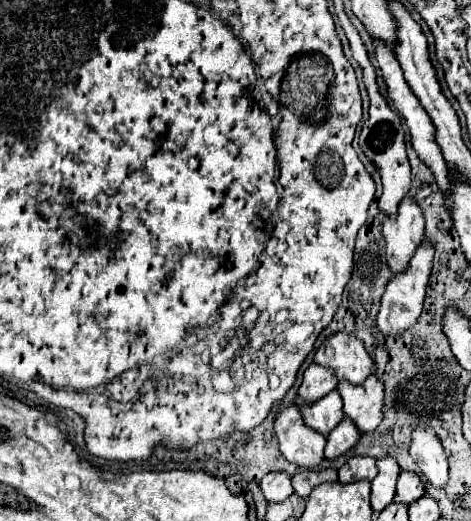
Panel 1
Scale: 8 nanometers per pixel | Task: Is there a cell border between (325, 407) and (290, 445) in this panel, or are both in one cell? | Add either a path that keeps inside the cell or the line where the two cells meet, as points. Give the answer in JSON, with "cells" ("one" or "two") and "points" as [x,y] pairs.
{"cells":"two","points":[[295,404],[299,408],[305,423],[311,426],[311,429],[315,429],[315,431],[326,436]]}

